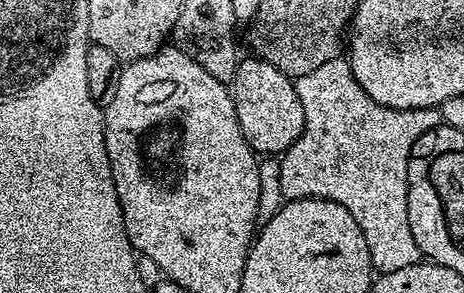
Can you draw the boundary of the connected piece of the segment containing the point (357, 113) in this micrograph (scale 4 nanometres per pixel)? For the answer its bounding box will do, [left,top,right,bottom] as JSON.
[278,57,441,275]

